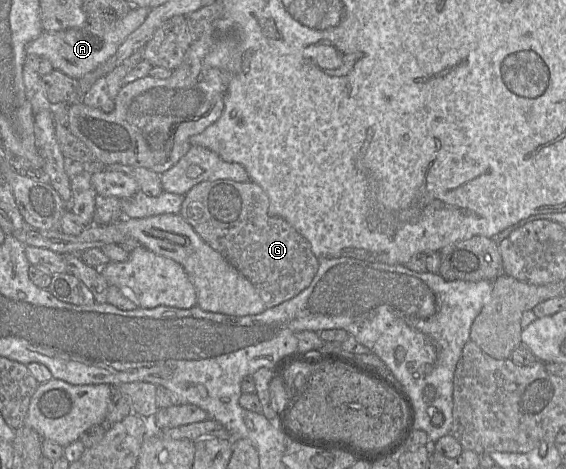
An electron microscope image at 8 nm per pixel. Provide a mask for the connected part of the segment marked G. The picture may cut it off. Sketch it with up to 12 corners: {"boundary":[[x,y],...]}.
{"boundary":[[205,181],[180,210],[257,289],[292,299],[319,261],[257,183]]}

